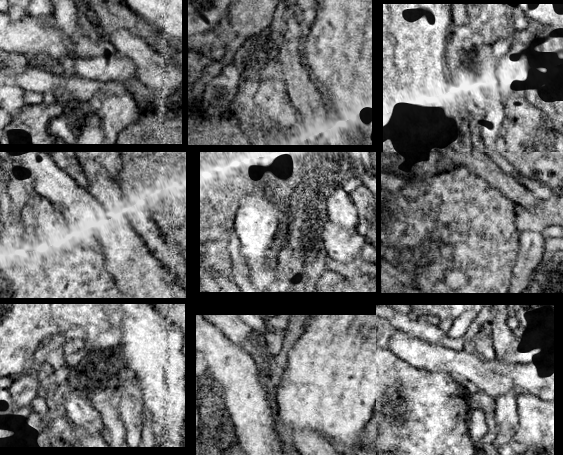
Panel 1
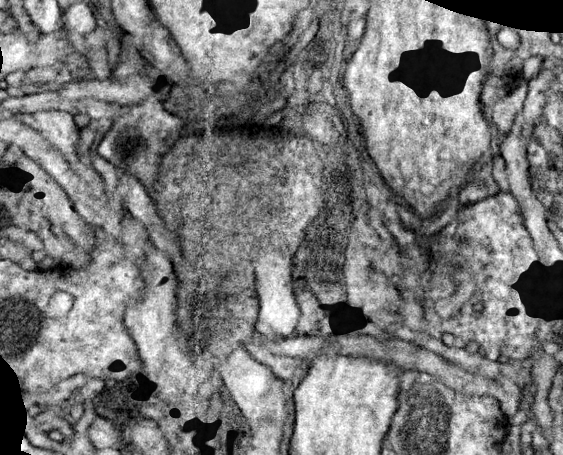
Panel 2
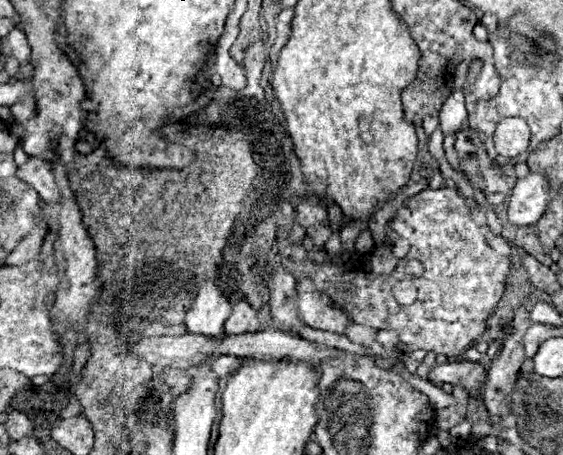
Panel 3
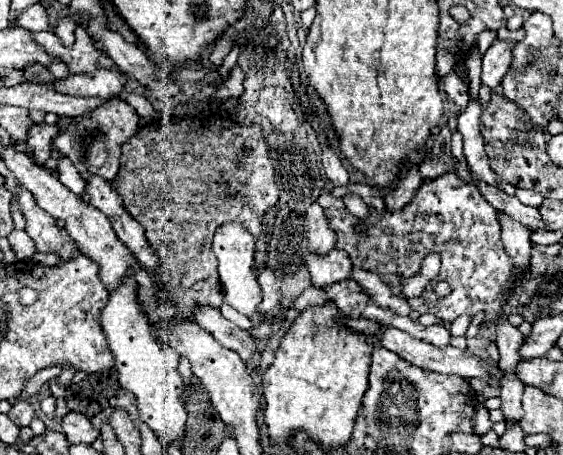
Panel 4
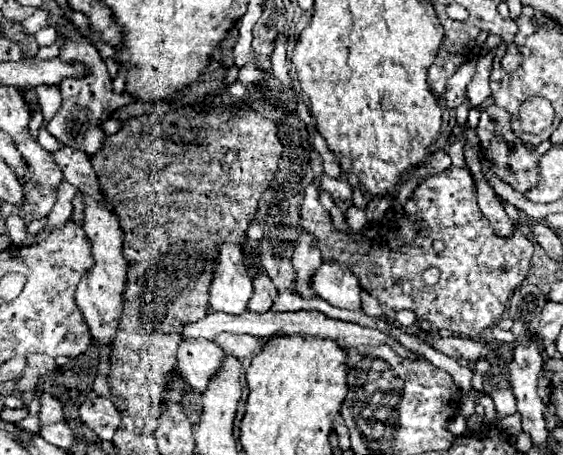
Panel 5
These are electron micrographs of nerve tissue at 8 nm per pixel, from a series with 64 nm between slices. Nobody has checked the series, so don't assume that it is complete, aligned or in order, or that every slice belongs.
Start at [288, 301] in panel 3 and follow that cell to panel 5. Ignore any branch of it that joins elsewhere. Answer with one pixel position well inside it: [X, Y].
[307, 260]

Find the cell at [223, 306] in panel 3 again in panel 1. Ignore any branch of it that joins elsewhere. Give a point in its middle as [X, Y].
[256, 219]

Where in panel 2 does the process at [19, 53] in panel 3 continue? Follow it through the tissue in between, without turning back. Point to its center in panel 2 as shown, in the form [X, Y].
[100, 67]

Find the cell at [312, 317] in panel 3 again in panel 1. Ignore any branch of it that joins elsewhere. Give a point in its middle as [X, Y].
[343, 245]

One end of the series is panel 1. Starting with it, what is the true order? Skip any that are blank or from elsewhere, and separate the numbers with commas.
1, 4, 2, 5, 3

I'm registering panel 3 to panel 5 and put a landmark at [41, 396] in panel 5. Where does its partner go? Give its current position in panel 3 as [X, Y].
[16, 416]

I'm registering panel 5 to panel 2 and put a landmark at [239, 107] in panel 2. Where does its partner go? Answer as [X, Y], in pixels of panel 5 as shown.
[188, 85]

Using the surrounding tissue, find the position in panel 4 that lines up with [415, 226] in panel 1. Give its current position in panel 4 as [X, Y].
[400, 238]

